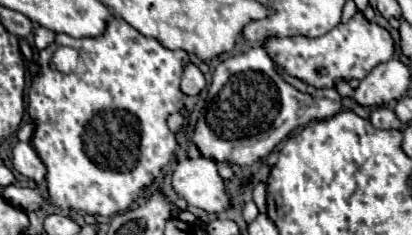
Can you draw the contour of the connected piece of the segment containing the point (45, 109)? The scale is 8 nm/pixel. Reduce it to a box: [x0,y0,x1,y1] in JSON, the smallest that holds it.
[28,16,188,216]

